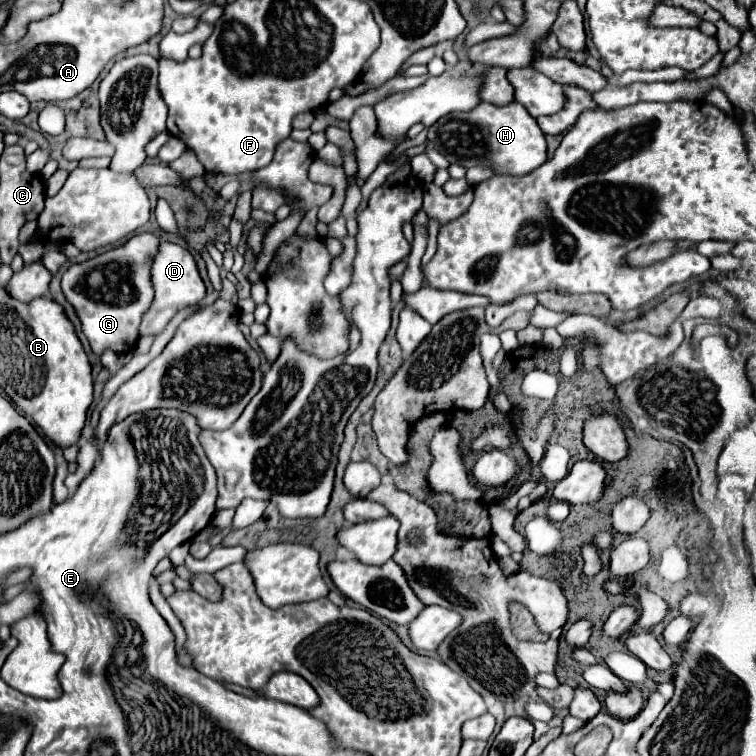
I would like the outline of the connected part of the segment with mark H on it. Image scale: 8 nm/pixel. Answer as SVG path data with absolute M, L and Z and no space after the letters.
M479 102L469 112L445 114L429 128L427 140L451 164L465 168L493 164L503 174L529 174L547 160L545 134L519 102L509 102L505 106Z

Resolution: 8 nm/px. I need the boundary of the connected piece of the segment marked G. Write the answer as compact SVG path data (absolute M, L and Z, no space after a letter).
M151 232L133 236L123 246L103 252L81 264L73 264L61 280L67 302L75 308L83 334L89 340L91 350L101 356L105 350L127 354L133 350L139 338L139 324L143 314L151 308L153 286L149 282L149 270L153 254L157 252L159 238Z

